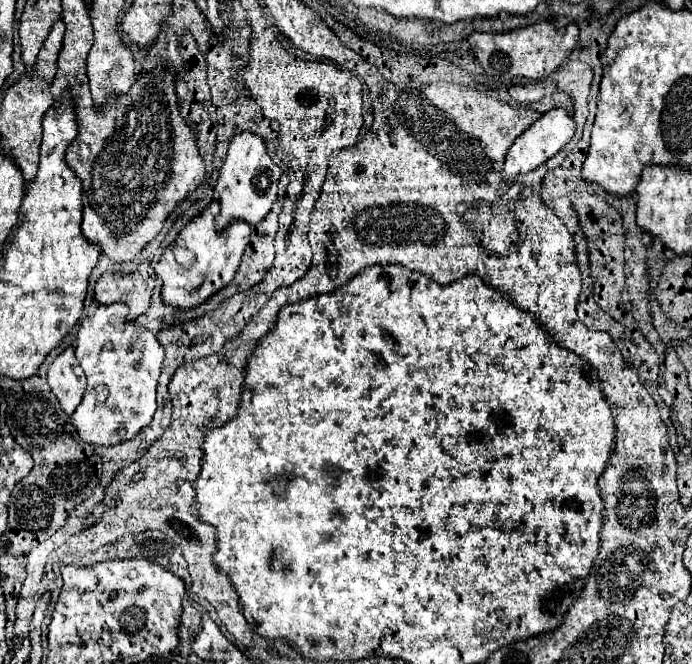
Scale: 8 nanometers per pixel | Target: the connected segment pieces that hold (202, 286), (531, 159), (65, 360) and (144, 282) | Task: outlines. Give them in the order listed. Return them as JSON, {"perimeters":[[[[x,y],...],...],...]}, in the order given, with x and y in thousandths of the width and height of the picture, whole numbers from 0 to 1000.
{"perimeters":[[[[305,304],[285,328],[279,328],[259,352],[250,370],[244,370],[233,389],[233,395],[224,401],[224,413],[236,425],[233,449],[241,461],[253,464],[282,464],[296,458],[311,440],[322,437],[340,416],[348,386],[360,367],[360,349],[363,340],[342,331],[328,346],[314,349],[311,346],[311,325],[316,319],[316,307]]],[[[799,163],[799,166],[788,169],[736,223],[733,238],[730,238],[730,250],[727,250],[727,268],[738,268],[738,265],[759,262],[759,259],[767,259],[767,256],[779,253],[785,244],[790,244],[793,238],[799,238],[811,223],[816,223],[816,217],[828,208],[828,202],[831,202],[831,184],[828,184],[828,178],[825,178],[825,172],[819,166]]],[[[97,524],[74,548],[71,581],[74,590],[82,596],[91,620],[103,627],[108,614],[117,608],[123,590],[123,560],[117,557],[105,524]]],[[[152,410],[140,428],[137,428],[137,452],[149,461],[178,455],[186,461],[186,476],[184,482],[198,482],[198,476],[210,473],[218,455],[218,440],[221,440],[221,425],[218,419],[204,419],[201,413],[160,413]]]]}

